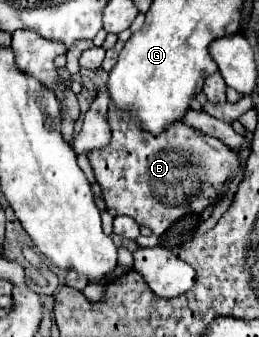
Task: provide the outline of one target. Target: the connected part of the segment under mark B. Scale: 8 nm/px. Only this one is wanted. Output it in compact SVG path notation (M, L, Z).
M110 106L108 124L112 130L110 144L88 152L96 180L102 186L106 208L112 216L126 214L134 218L158 236L178 218L200 214L216 196L222 196L240 164L240 156L220 140L180 122L152 136L130 116Z

